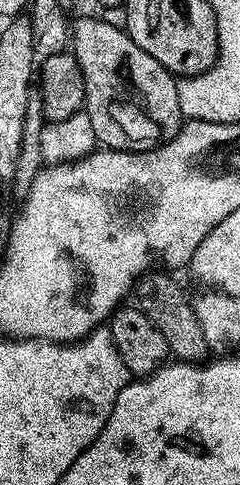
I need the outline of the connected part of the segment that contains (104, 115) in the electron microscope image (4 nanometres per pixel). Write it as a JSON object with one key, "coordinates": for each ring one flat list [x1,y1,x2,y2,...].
{"coordinates":[[81,18,71,26,71,53,77,57,85,81,84,113,95,128,102,147,110,150,156,150,162,142,174,138,183,125,179,108,178,79,155,56,147,56,120,25,112,26,101,18]]}

